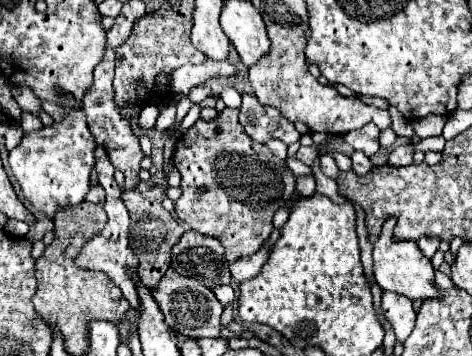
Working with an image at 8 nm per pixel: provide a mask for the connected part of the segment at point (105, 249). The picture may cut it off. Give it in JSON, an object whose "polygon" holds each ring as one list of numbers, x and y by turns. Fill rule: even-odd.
{"polygon":[[96,148,96,170,98,170,98,182,104,186,106,190,106,214,108,214,108,222,104,226,104,230,100,232,100,236,94,236,92,240,88,240,88,244,80,250,80,254,76,256,76,264,82,266,82,268,100,268,104,270,112,282,122,290,124,298,128,300,130,308,132,310,138,310,140,304,138,304,138,296,136,296,136,286,132,284,132,280,128,280,128,272,126,268,138,268,138,260,136,260,136,254,130,250,128,246,128,224,130,224,130,216,128,216,128,210,120,198,122,194,122,188,116,184,114,180,114,166,110,164,108,160,108,154,102,150,102,148]]}

